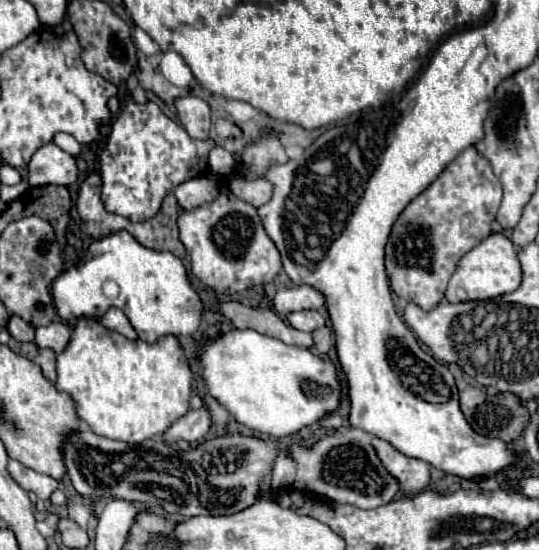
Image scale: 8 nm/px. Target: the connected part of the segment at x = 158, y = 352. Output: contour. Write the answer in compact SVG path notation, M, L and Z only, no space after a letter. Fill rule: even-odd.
M79 319L73 329L71 341L63 353L57 355L57 383L59 391L65 391L75 401L75 411L81 421L85 421L91 431L99 437L125 441L137 445L163 431L189 411L191 399L191 371L181 359L183 351L173 335L159 337L155 343L145 343L141 339L127 339L107 327L97 319Z

